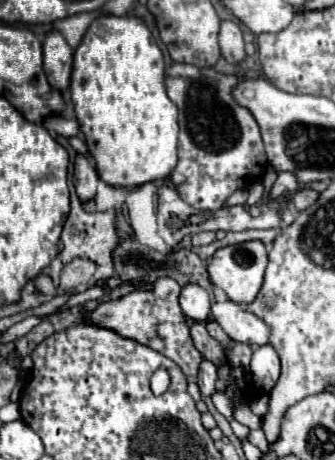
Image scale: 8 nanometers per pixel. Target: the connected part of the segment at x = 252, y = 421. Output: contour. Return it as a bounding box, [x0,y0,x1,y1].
[234,406,262,430]

